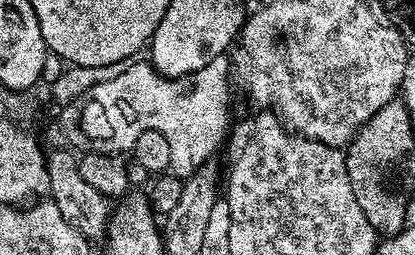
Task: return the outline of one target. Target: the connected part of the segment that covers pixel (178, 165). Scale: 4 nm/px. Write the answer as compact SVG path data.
M226 53L212 56L199 71L182 78L162 75L146 61L141 67L130 64L134 69L130 75L119 70L122 79L118 79L118 83L110 82L110 87L106 87L97 118L106 115L106 119L122 119L122 153L130 151L126 139L136 141L136 137L144 133L142 127L149 131L158 127L156 134L168 141L168 149L174 147L170 171L179 177L190 176L226 139L222 130L230 123L226 93L232 88L231 56Z

